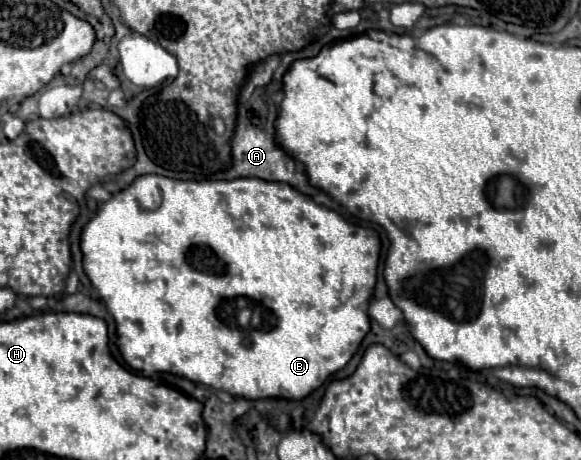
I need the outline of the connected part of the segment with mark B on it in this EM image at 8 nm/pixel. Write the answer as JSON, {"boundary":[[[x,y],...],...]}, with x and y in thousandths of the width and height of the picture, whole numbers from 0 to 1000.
{"boundary":[[[250,378],[236,387],[222,409],[208,413],[191,435],[170,448],[167,470],[139,504],[139,543],[143,583],[160,626],[170,635],[184,674],[201,700],[208,770],[229,804],[246,813],[291,809],[425,870],[522,870],[535,852],[542,852],[570,813],[597,796],[597,787],[614,770],[625,735],[639,717],[635,657],[649,617],[649,578],[656,552],[652,509],[642,496],[625,496],[597,483],[580,461],[539,439],[532,426],[515,422],[515,413],[487,396],[453,396],[446,387],[408,387],[394,396],[318,396],[270,378]]]}

